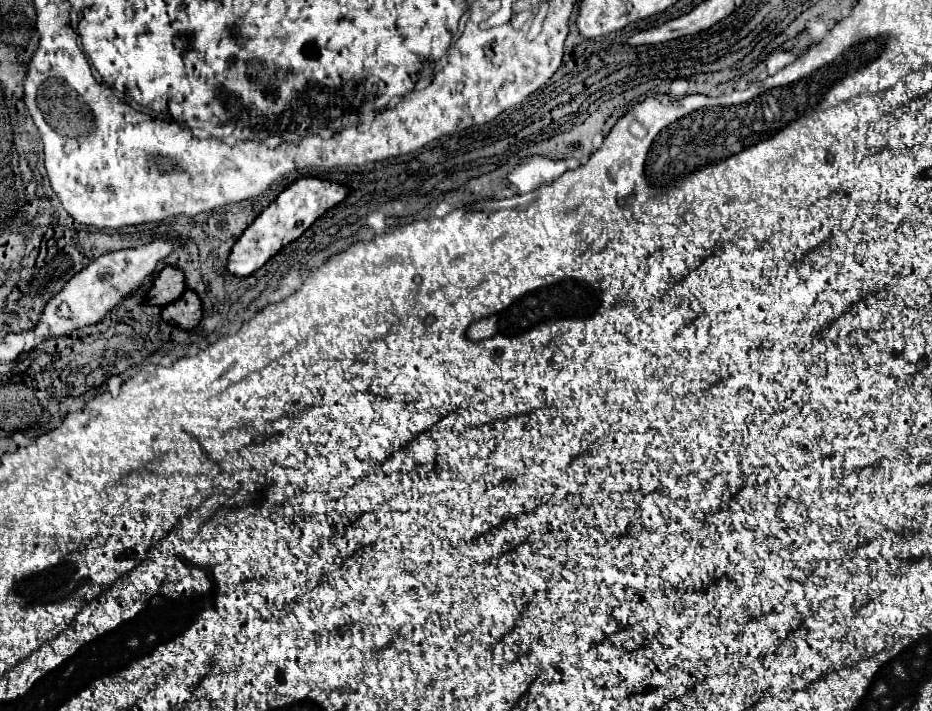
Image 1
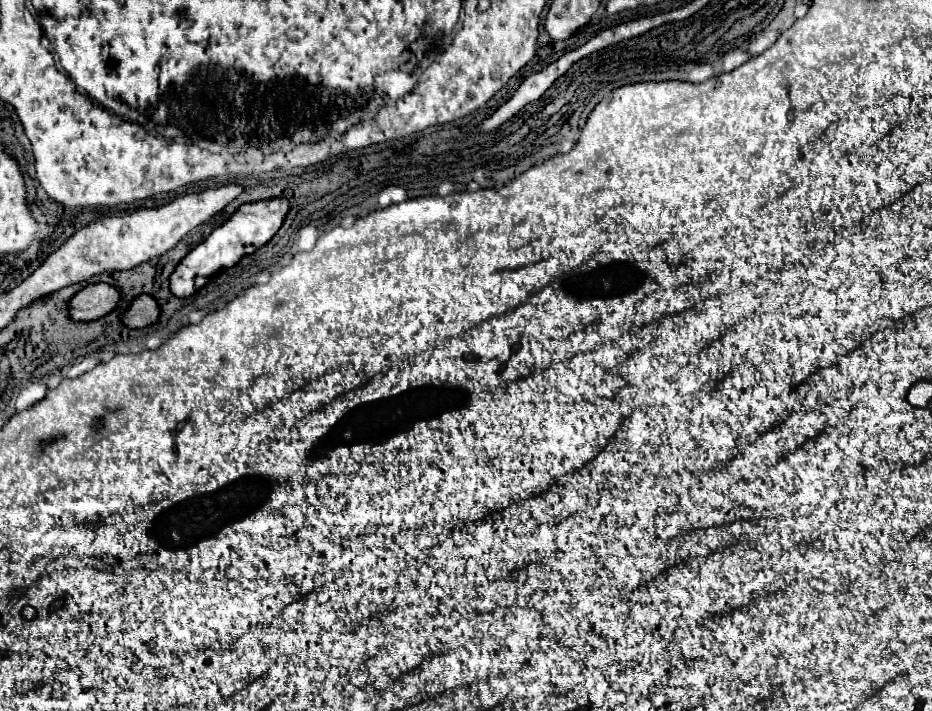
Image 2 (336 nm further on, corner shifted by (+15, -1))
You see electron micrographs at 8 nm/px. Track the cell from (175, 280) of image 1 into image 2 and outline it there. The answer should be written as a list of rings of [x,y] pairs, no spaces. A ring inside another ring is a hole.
[[[90,284],[82,288],[72,300],[70,300],[70,318],[72,320],[98,320],[112,310],[116,310],[120,302],[120,290],[112,284]]]

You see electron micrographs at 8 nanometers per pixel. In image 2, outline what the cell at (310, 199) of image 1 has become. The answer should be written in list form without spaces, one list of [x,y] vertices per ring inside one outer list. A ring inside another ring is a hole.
[[[268,198],[268,200],[260,200],[260,202],[242,204],[220,228],[216,228],[202,244],[198,244],[192,252],[188,252],[188,256],[178,264],[178,268],[170,276],[172,294],[178,298],[192,296],[196,292],[194,280],[198,276],[210,278],[226,268],[236,266],[244,256],[262,248],[280,230],[288,210],[290,210],[290,202],[286,198]]]

